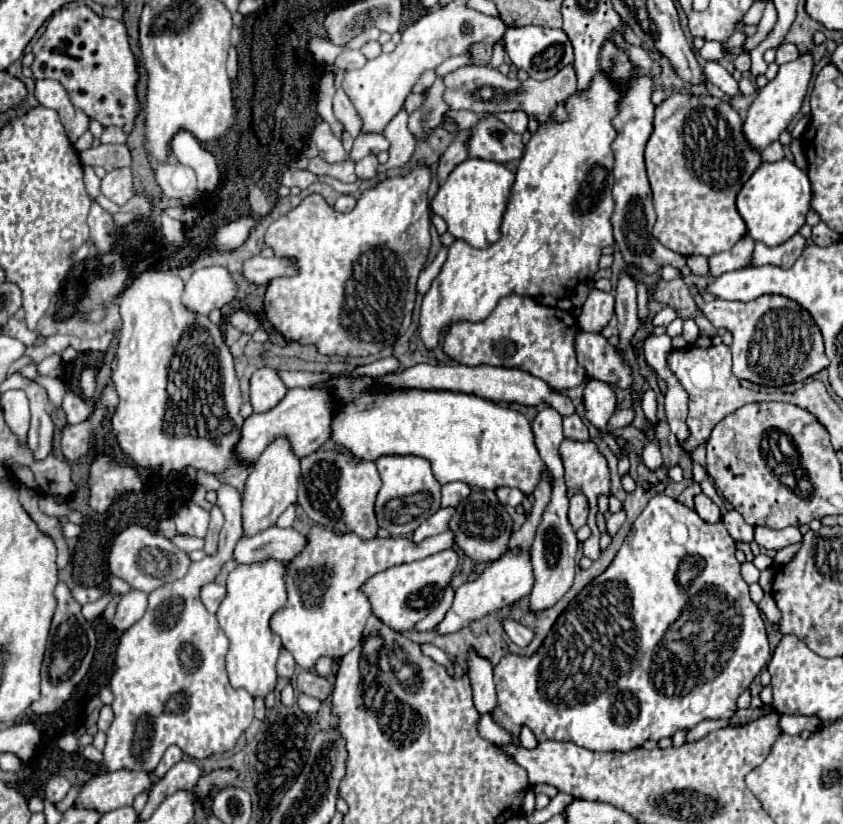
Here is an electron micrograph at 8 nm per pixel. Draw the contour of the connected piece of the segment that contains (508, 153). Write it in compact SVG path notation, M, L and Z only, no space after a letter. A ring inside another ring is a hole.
M497 117L481 119L469 137L469 157L507 163L523 155L523 139Z

